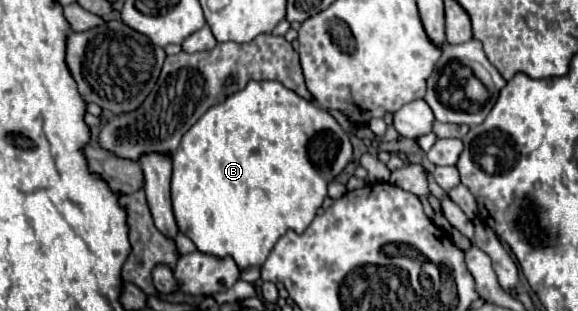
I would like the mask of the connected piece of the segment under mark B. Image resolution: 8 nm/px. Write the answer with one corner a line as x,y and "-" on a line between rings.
249,81
247,87
211,107
183,135
173,161
171,199
179,231
187,235
201,253
225,259
233,257
241,271
261,267
279,237
287,231
303,233
317,215
327,185
345,169
353,157
349,135
317,105
295,95
279,81

